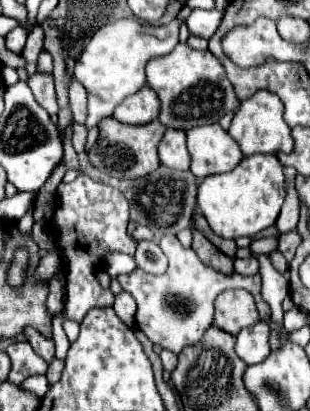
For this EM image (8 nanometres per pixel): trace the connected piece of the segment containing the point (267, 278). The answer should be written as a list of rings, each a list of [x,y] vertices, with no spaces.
[[[260,255],[260,275],[262,275],[262,299],[270,305],[272,309],[272,323],[280,325],[280,337],[286,337],[286,329],[282,327],[282,317],[284,317],[284,309],[282,309],[282,301],[288,297],[288,279],[284,275],[280,275],[268,255]]]

